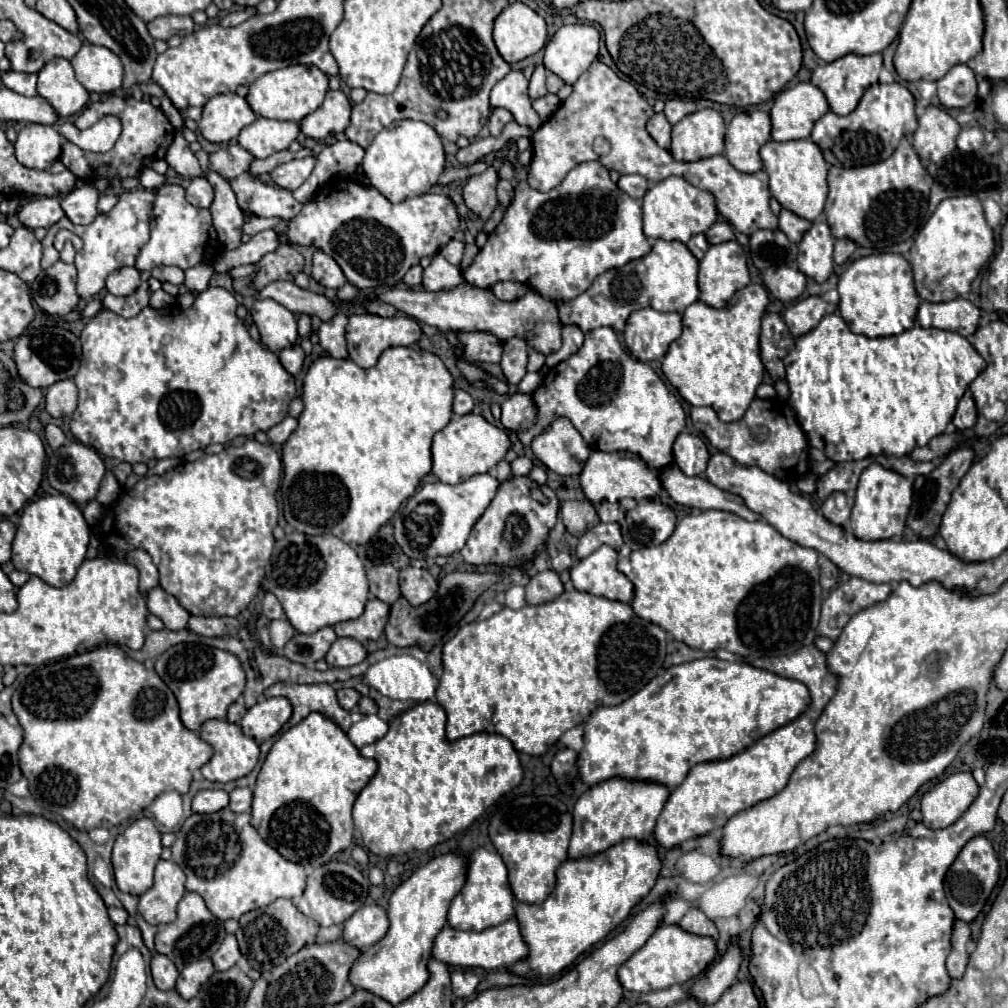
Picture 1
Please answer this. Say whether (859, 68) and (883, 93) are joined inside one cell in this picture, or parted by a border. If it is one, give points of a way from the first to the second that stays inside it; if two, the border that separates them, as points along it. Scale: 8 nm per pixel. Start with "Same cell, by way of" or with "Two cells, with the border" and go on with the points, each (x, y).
Two cells, with the border (848, 114), (853, 112), (859, 105), (863, 94), (865, 94), (869, 86), (876, 84), (878, 81), (881, 84), (891, 84), (891, 82), (898, 80)

